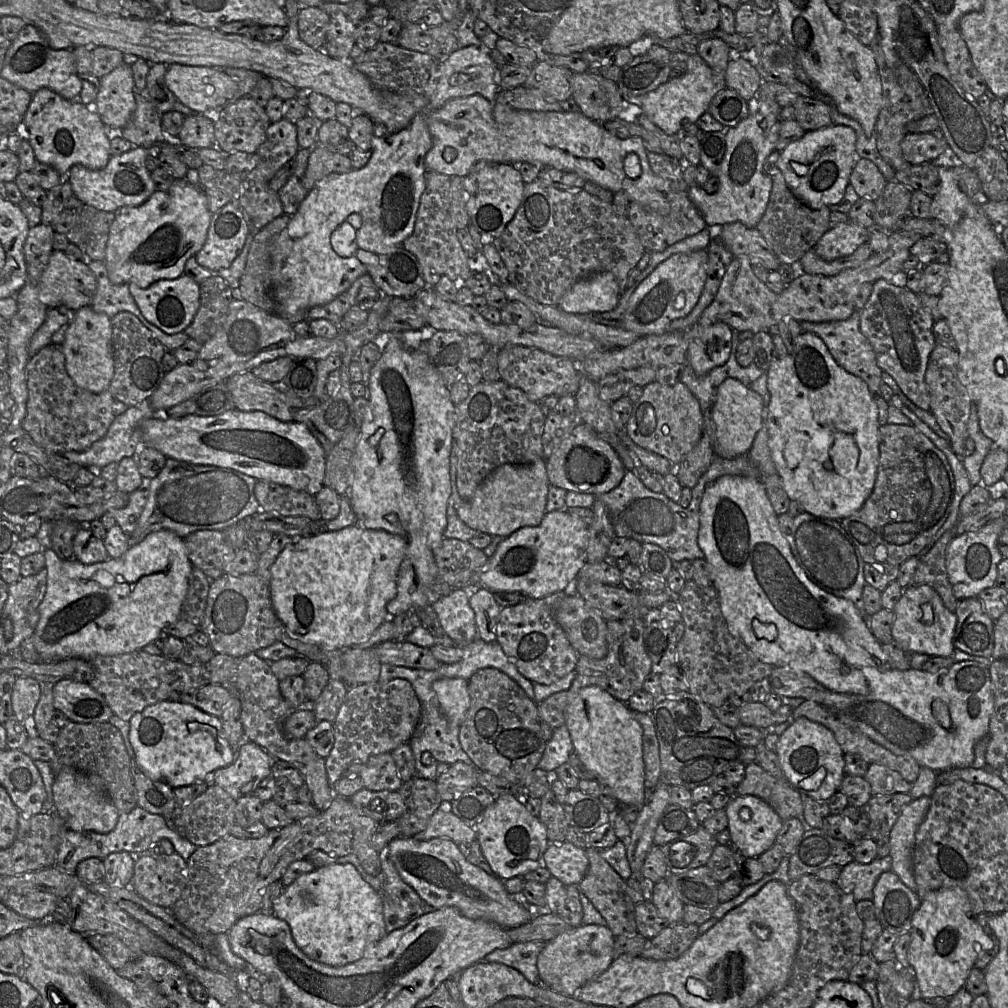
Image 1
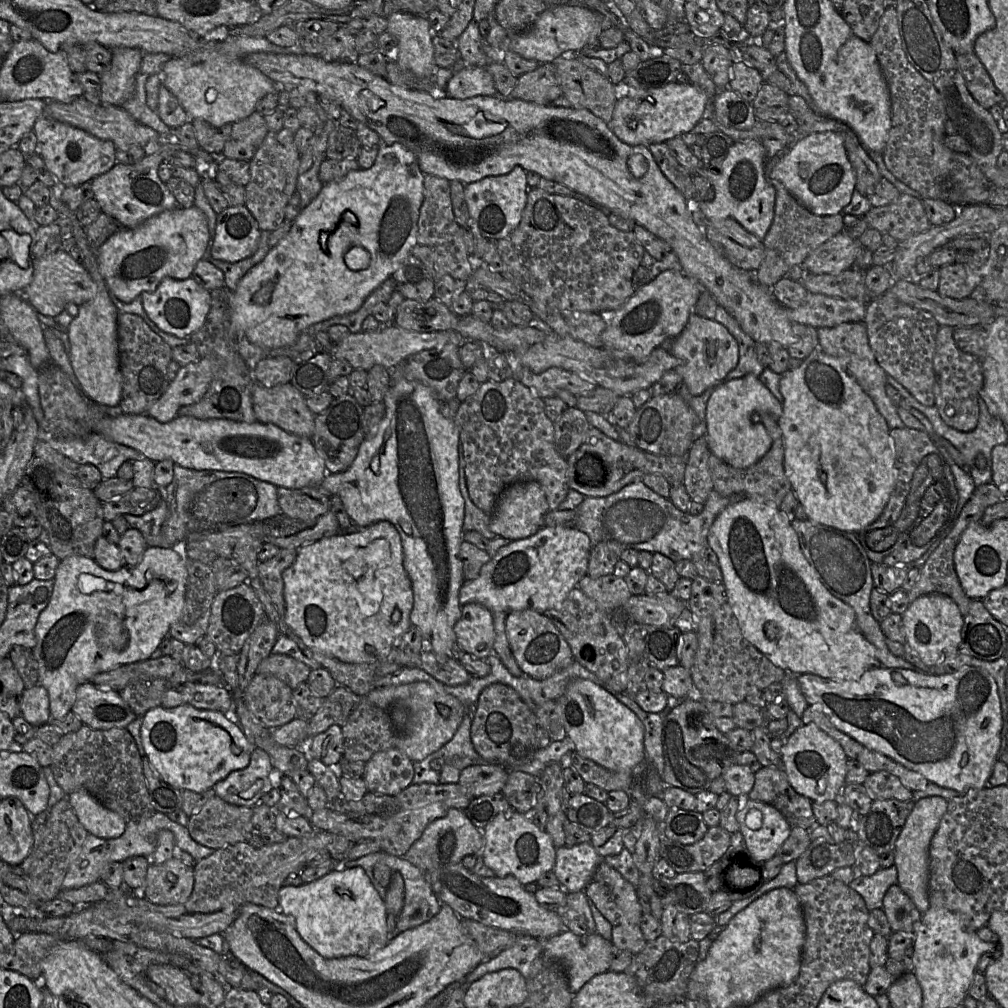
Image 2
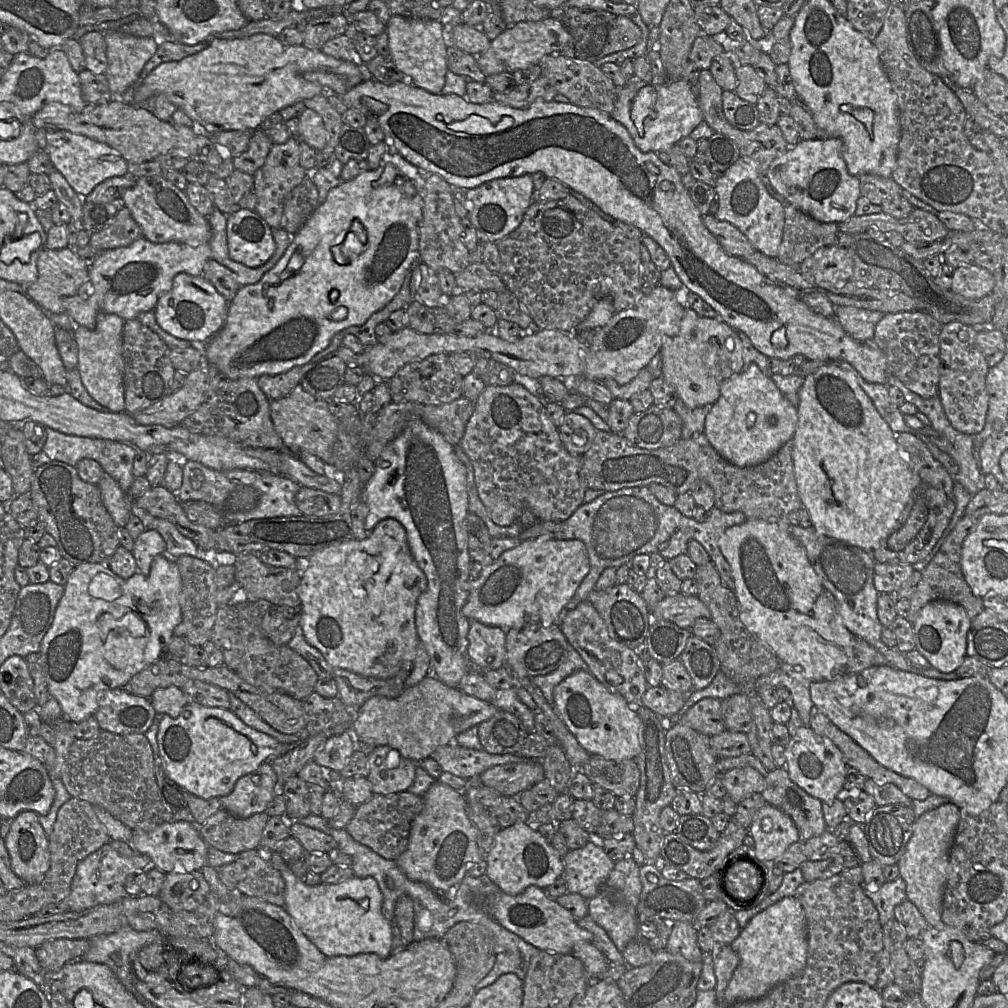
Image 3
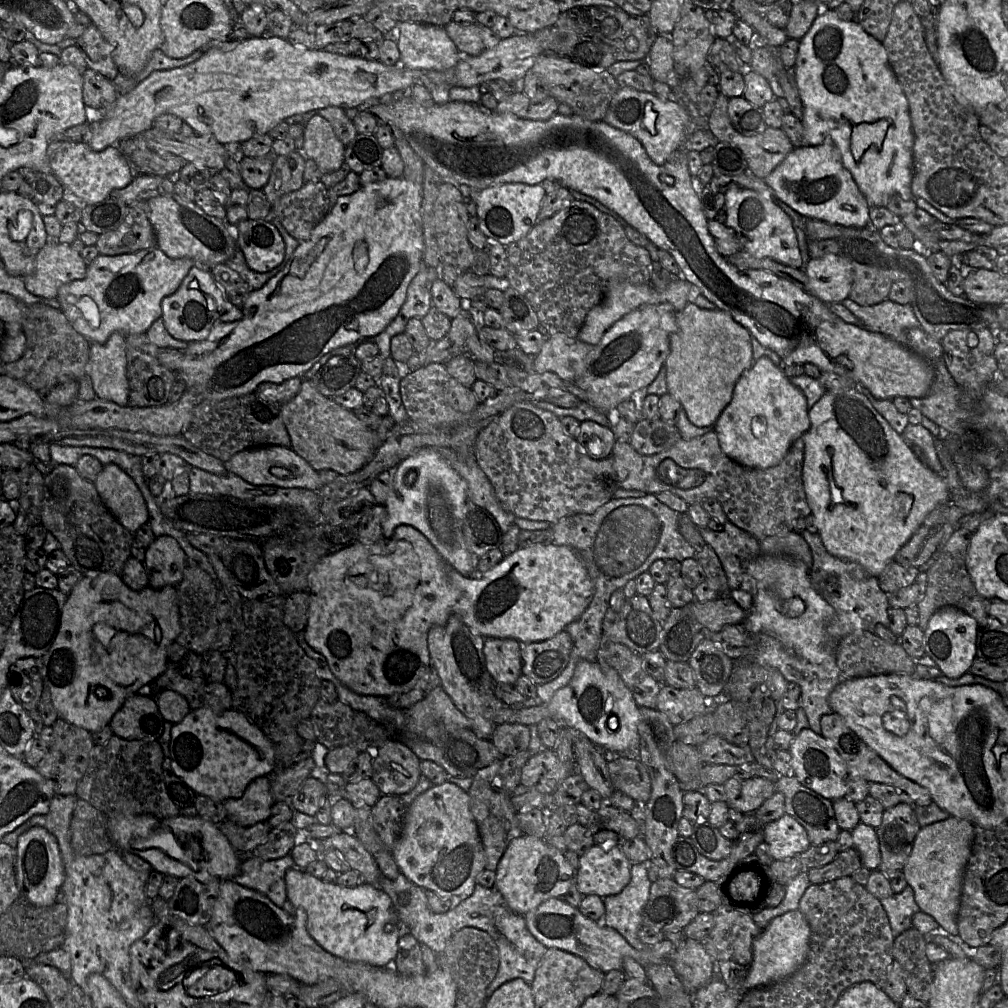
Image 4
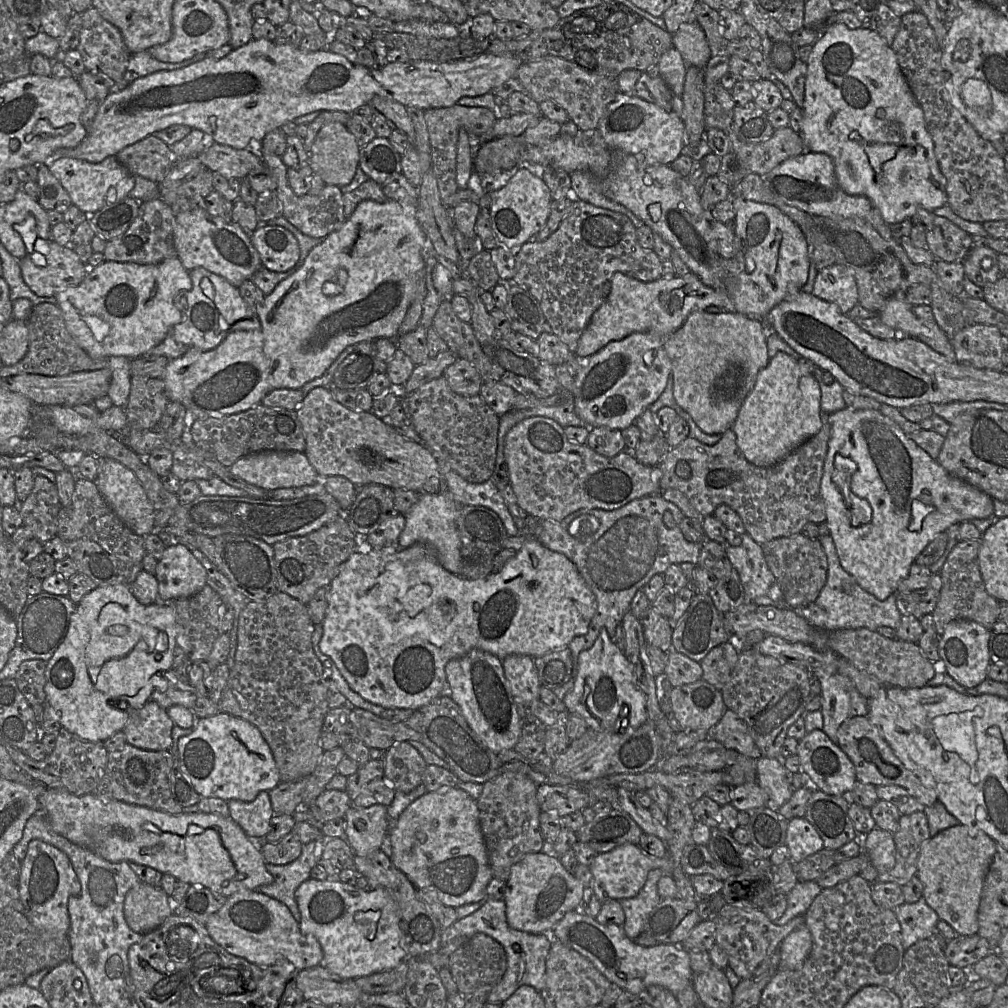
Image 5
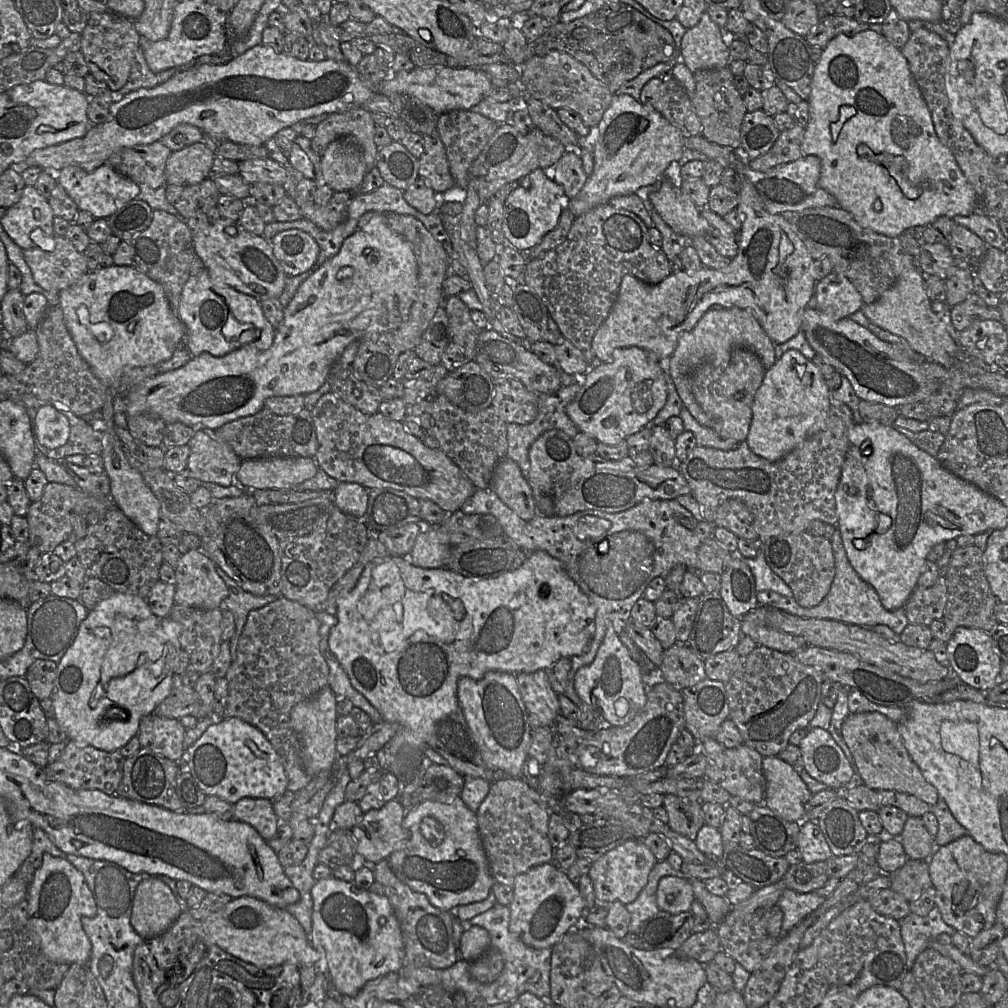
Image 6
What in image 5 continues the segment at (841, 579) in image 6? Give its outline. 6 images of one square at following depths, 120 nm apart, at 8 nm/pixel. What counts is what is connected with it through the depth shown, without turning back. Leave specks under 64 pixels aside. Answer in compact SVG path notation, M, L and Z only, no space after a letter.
M831 535L818 538L827 557L827 578L818 598L807 606L793 609L810 625L825 632L840 629L866 628L876 631L878 627L887 626L896 630L900 624L901 614L896 606L896 594L885 600L878 600L863 590L856 580L841 566Z

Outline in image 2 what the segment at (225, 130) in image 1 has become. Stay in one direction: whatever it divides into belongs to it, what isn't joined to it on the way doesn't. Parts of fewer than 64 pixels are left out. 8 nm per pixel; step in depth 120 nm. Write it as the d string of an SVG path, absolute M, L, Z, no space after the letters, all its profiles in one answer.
M255 110L245 119L231 124L231 133L224 145L221 157L250 161L262 145L268 132L264 116Z

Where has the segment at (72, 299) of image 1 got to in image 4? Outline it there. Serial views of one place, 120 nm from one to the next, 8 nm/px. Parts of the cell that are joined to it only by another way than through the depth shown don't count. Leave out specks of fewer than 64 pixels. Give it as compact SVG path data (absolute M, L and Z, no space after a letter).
M51 241L36 254L34 271L23 277L23 282L33 295L56 298L63 285L84 279L87 269L71 245Z

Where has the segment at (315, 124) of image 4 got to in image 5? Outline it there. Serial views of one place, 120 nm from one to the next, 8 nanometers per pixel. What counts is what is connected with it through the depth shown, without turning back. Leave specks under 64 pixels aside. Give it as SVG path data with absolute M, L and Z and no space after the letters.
M329 122L321 127L309 151L310 166L325 184L349 184L359 167L360 147L344 124Z

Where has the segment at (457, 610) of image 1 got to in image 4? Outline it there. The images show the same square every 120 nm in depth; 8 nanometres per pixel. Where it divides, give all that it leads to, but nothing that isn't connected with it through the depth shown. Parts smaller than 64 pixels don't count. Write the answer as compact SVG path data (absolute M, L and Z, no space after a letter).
M485 638L486 666L496 683L514 685L522 675L520 645L514 639Z

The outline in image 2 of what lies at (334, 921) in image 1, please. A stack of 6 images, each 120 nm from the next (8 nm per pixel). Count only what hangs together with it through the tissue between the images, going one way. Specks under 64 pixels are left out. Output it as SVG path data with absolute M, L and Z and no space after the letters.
M361 867L333 870L322 878L279 891L281 912L291 916L302 939L324 958L369 956L389 940L383 899Z

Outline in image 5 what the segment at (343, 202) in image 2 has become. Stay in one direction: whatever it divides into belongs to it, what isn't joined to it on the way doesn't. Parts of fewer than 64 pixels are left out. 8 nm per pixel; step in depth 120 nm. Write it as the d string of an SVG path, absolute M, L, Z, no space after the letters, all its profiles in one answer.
M392 199L383 203L373 200L360 202L340 228L330 233L309 252L298 270L281 281L272 293L266 295L263 305L260 307L260 312L257 314L261 323L260 329L231 331L212 350L202 351L196 348L189 348L183 356L170 360L161 377L166 385L169 400L180 402L186 409L191 410L197 419L201 420L243 412L260 404L263 397L271 390L281 388L301 389L306 383L322 376L338 355L350 345L363 341L375 341L378 338L396 338L418 285L421 280L425 279L427 261L426 234L416 218L417 210L416 205L402 205L397 200Z

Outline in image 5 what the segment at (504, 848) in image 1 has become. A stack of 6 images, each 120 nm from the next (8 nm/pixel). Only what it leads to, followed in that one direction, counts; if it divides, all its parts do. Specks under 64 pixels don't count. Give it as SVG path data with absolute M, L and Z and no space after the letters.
M543 851L527 854L514 864L505 885L504 902L509 926L532 934L550 933L567 912L580 906L585 889L565 870L559 858Z

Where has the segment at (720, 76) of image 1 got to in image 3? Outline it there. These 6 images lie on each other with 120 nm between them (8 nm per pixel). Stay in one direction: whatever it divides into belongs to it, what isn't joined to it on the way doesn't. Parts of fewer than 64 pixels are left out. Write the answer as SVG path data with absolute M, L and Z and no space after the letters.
M683 79L666 84L635 81L616 87L614 110L610 115L627 128L642 152L656 153L679 145L704 120L698 98Z

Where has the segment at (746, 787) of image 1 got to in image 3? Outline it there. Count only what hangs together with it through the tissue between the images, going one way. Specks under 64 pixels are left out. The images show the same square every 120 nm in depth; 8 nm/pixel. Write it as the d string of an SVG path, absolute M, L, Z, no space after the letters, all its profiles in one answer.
M785 767L769 771L764 778L765 789L761 794L766 803L780 809L793 820L801 840L818 836L827 829L823 802L795 784Z

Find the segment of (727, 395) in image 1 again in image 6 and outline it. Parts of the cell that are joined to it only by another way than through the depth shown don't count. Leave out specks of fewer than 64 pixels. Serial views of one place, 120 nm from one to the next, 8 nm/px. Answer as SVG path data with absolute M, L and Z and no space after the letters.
M795 349L766 369L752 404L746 444L756 455L777 462L814 434L826 429L831 407L830 390L819 368Z

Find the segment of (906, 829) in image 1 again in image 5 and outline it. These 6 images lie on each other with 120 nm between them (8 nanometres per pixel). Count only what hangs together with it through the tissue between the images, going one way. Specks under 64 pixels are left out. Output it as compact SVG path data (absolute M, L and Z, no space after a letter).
M962 824L939 832L922 846L916 876L923 883L923 898L958 934L972 936L978 932L981 892L996 846L983 831Z

